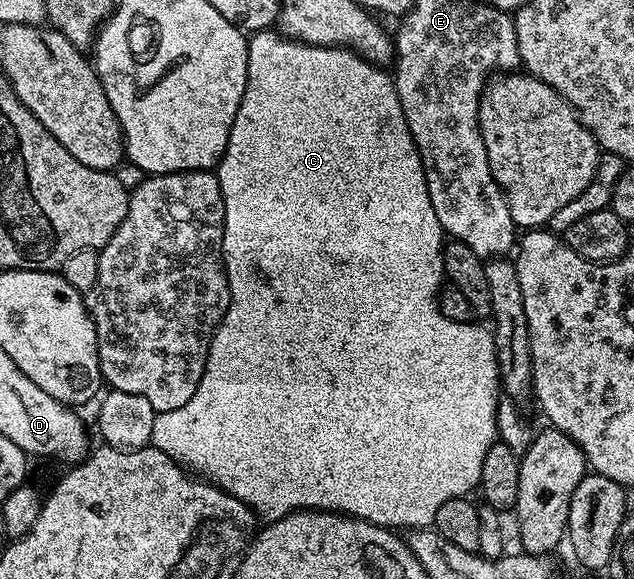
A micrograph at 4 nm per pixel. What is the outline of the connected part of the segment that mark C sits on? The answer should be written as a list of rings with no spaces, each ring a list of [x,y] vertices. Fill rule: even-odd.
[[[256,31],[248,37],[246,87],[240,100],[238,115],[234,115],[234,123],[230,127],[230,139],[226,143],[226,151],[214,170],[220,184],[222,203],[224,204],[222,247],[225,249],[228,245],[225,237],[268,237],[268,241],[272,241],[272,237],[276,237],[276,245],[268,245],[268,249],[264,249],[264,245],[260,245],[260,249],[252,249],[252,245],[248,245],[248,249],[244,249],[244,253],[260,253],[260,257],[256,257],[256,261],[224,261],[224,270],[228,276],[228,281],[236,281],[236,285],[228,285],[230,291],[228,310],[225,311],[223,319],[220,320],[216,330],[212,333],[212,341],[208,344],[206,367],[202,371],[198,391],[194,391],[194,395],[190,395],[189,401],[182,403],[182,407],[174,407],[174,411],[156,414],[151,448],[170,455],[170,459],[174,459],[179,465],[184,466],[185,470],[211,481],[220,489],[234,495],[234,499],[250,506],[252,512],[264,523],[277,521],[286,515],[297,513],[300,509],[322,509],[329,513],[344,513],[348,517],[357,517],[375,525],[382,525],[389,531],[401,531],[400,529],[408,531],[431,526],[435,522],[438,507],[442,507],[442,503],[450,503],[450,499],[468,497],[471,494],[471,489],[473,491],[479,486],[486,451],[490,451],[490,447],[497,444],[498,441],[496,436],[496,406],[502,384],[500,382],[499,367],[488,365],[488,341],[493,337],[492,331],[491,328],[484,326],[483,329],[482,326],[476,325],[480,323],[455,321],[454,319],[446,319],[446,315],[442,315],[440,291],[446,281],[444,276],[446,234],[444,228],[438,223],[438,215],[434,215],[434,207],[430,203],[430,191],[426,183],[422,159],[418,155],[418,147],[408,130],[408,124],[402,111],[402,103],[396,94],[395,80],[389,74],[387,77],[384,72],[385,70],[381,66],[372,64],[372,62],[360,56],[359,53],[354,53],[350,49],[330,45],[307,45],[301,41],[294,41],[291,37],[285,37],[276,31]],[[296,245],[300,245],[300,377],[288,377],[288,409],[280,409],[280,389],[284,389],[284,373],[288,373],[288,369],[284,369],[284,361],[288,361],[288,285],[292,285],[292,281],[296,281],[296,277],[292,277],[292,261],[288,261],[288,257],[284,257],[284,253],[280,253],[280,249],[296,249]]]

